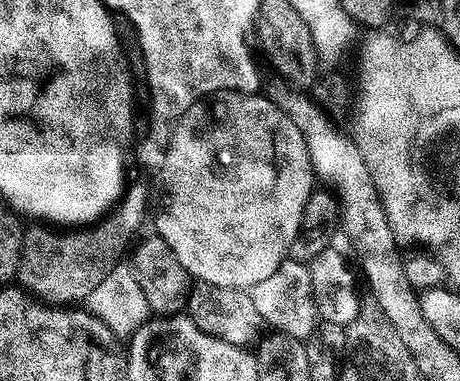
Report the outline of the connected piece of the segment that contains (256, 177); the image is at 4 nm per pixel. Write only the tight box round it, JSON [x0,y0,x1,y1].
[156,92,315,291]

